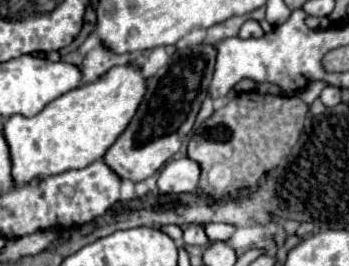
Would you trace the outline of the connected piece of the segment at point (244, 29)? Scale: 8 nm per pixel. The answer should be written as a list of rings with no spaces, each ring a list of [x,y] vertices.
[[[247,20],[247,22],[241,26],[239,38],[253,38],[253,36],[263,36],[263,30],[261,30],[261,26],[259,26],[257,20]]]

